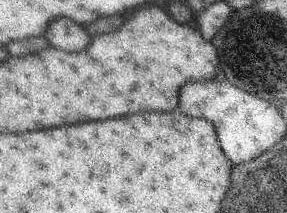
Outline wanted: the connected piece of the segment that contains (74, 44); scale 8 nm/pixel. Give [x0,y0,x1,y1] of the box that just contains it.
[48,18,94,52]

